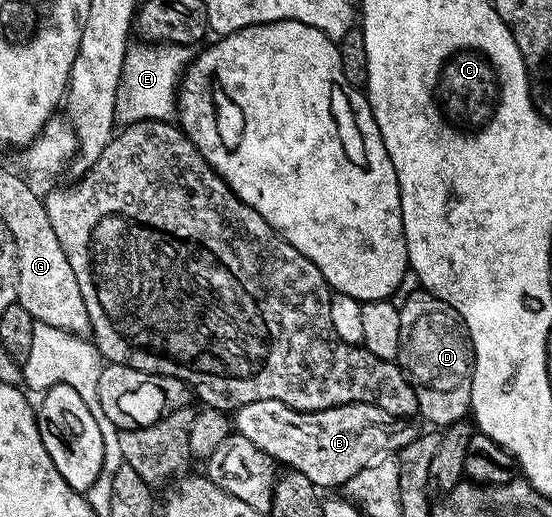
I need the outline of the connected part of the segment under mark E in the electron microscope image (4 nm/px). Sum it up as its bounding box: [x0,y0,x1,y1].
[114,42,194,127]

